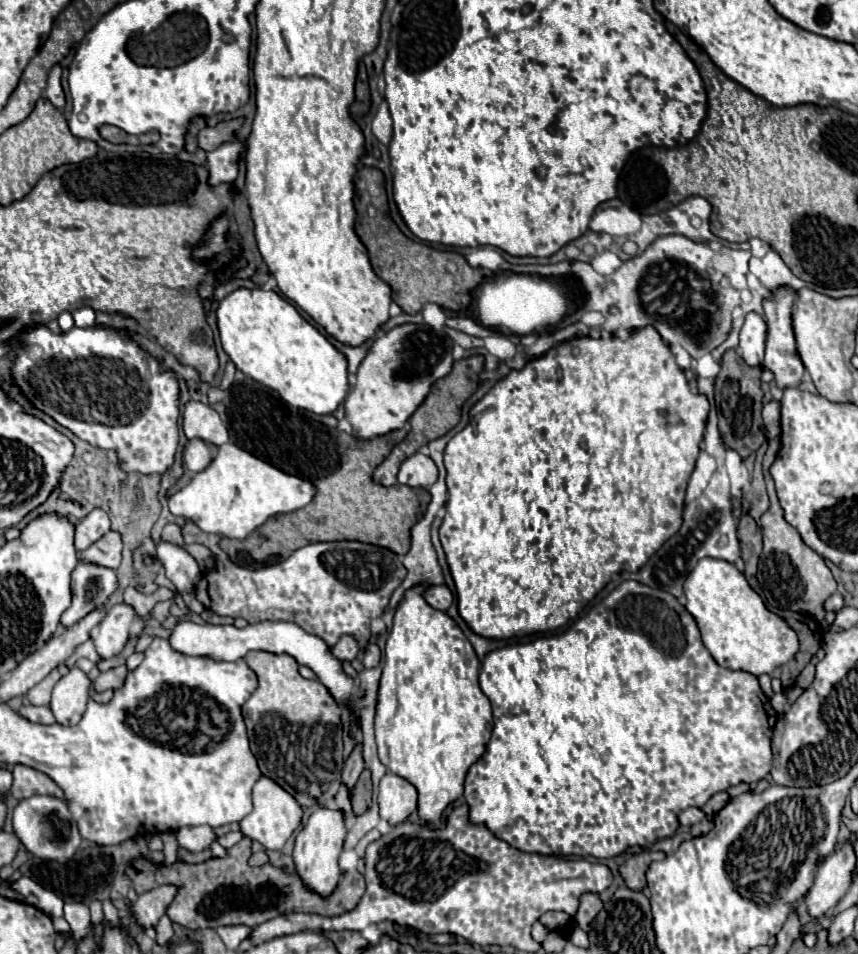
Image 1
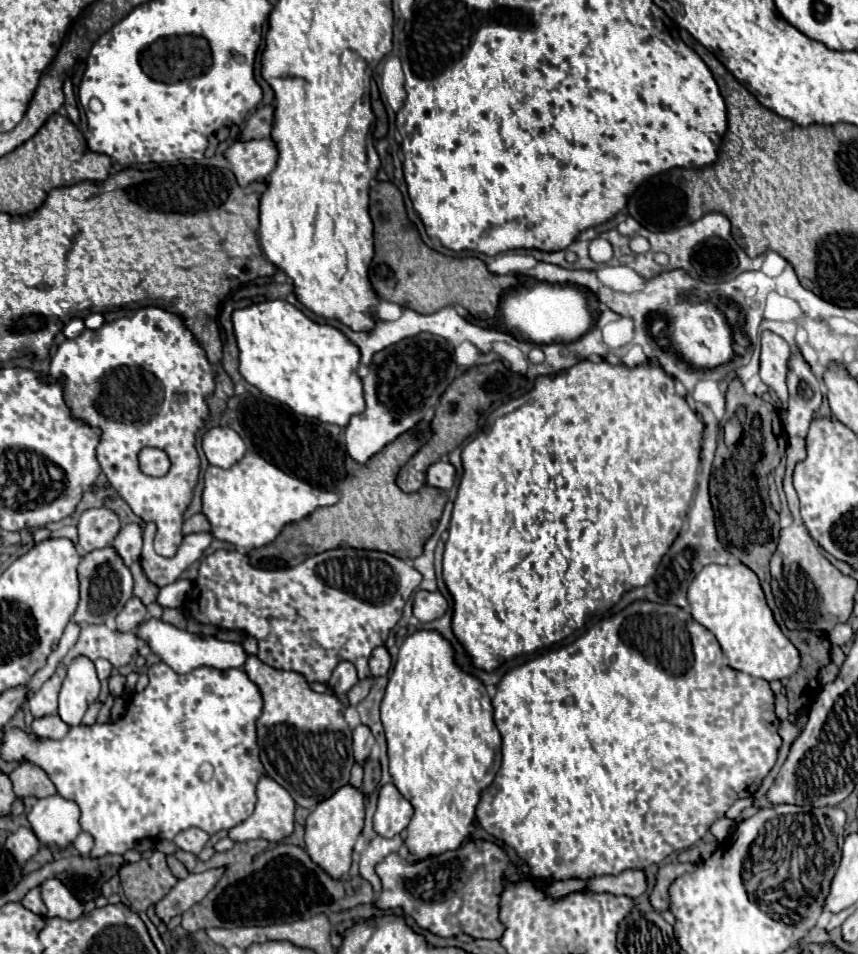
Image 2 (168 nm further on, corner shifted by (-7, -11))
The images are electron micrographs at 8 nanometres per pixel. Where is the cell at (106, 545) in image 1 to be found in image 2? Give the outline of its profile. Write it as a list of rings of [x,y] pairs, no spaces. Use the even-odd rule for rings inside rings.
[[[128,523],[126,527],[120,529],[112,545],[116,547],[124,563],[132,565],[134,561],[138,561],[142,551],[142,527],[138,523]]]

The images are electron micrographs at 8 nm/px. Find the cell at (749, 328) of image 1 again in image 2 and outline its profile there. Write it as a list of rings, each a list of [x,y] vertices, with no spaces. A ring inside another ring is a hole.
[[[764,331],[762,333],[762,355],[760,355],[760,377],[762,381],[774,389],[782,403],[782,411],[788,407],[788,387],[786,387],[786,373],[788,373],[788,359],[792,355],[790,345],[776,333]]]

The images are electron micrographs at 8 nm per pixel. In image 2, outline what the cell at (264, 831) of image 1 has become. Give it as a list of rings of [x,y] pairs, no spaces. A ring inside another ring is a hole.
[[[262,775],[256,787],[258,803],[254,813],[228,829],[228,837],[232,841],[248,841],[248,839],[266,839],[266,841],[282,841],[294,831],[294,799],[290,793],[280,787],[268,775]]]

